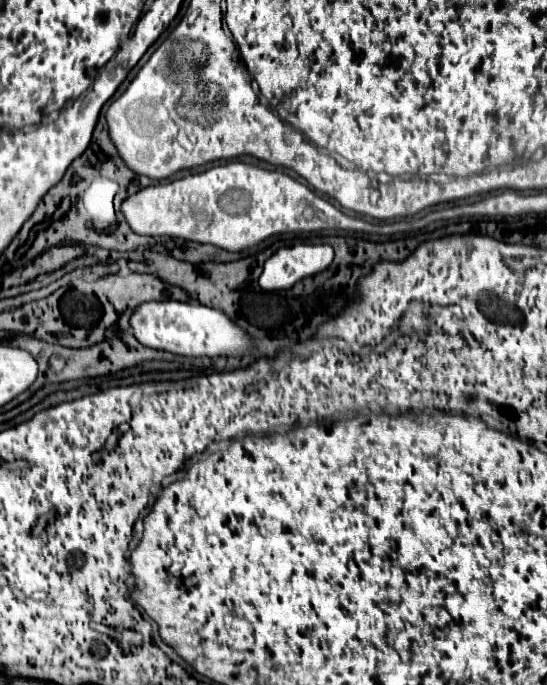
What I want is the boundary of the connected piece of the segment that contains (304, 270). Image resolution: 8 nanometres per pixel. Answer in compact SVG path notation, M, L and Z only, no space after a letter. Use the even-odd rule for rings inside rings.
M298 243L282 247L266 260L258 284L268 292L289 290L298 280L326 270L332 258L334 250L329 244Z

